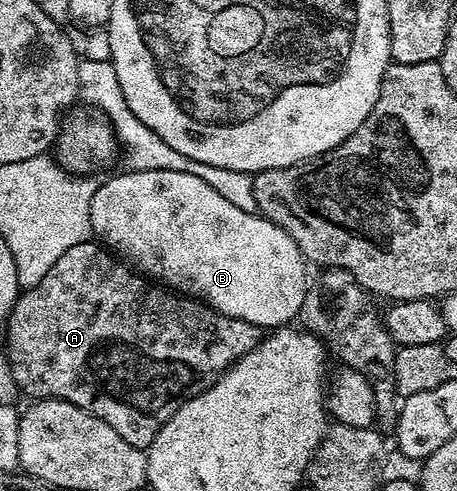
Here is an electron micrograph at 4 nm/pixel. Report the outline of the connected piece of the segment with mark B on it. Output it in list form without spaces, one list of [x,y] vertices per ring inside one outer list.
[[[133,170],[125,173],[118,175],[117,178],[110,179],[109,182],[101,181],[90,203],[92,233],[109,251],[115,252],[125,263],[135,267],[141,275],[147,276],[152,280],[159,280],[165,287],[171,288],[181,295],[191,296],[193,299],[211,306],[219,314],[225,314],[238,320],[246,320],[250,324],[261,328],[287,327],[291,323],[288,321],[291,318],[293,321],[299,315],[302,308],[302,300],[308,291],[310,274],[304,271],[306,259],[301,254],[298,244],[282,227],[274,225],[270,219],[261,216],[259,213],[242,212],[241,209],[230,204],[230,201],[226,200],[225,197],[214,192],[214,189],[210,188],[205,180],[188,175],[186,172]]]

